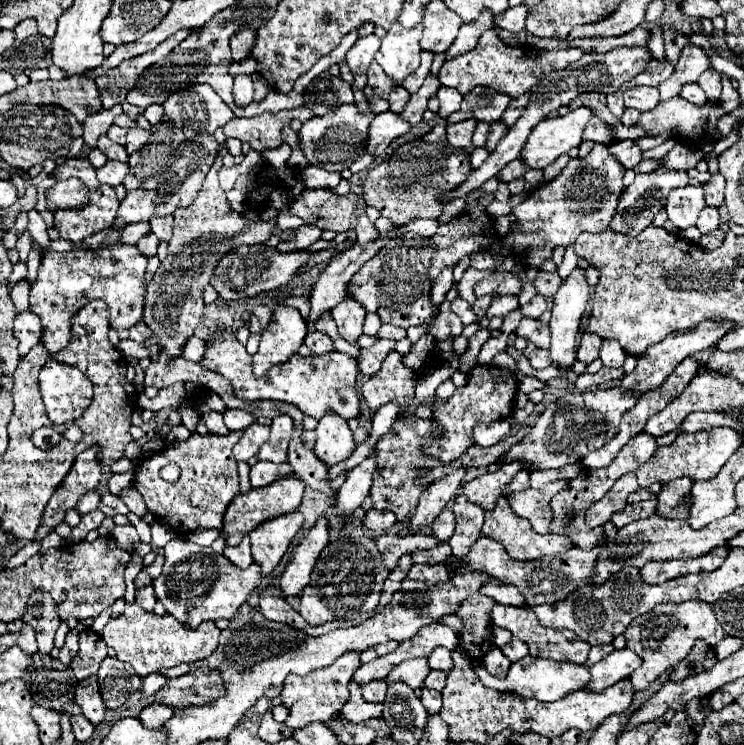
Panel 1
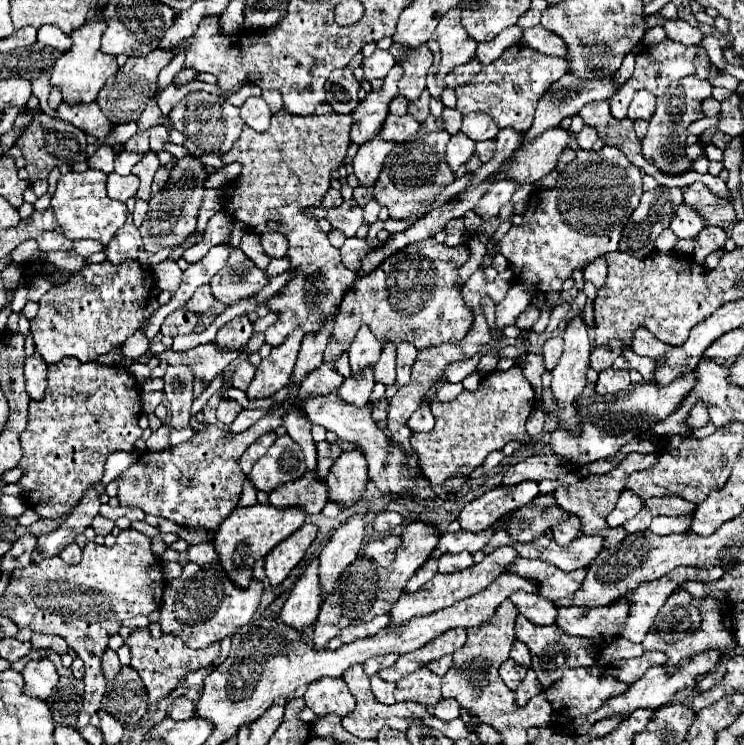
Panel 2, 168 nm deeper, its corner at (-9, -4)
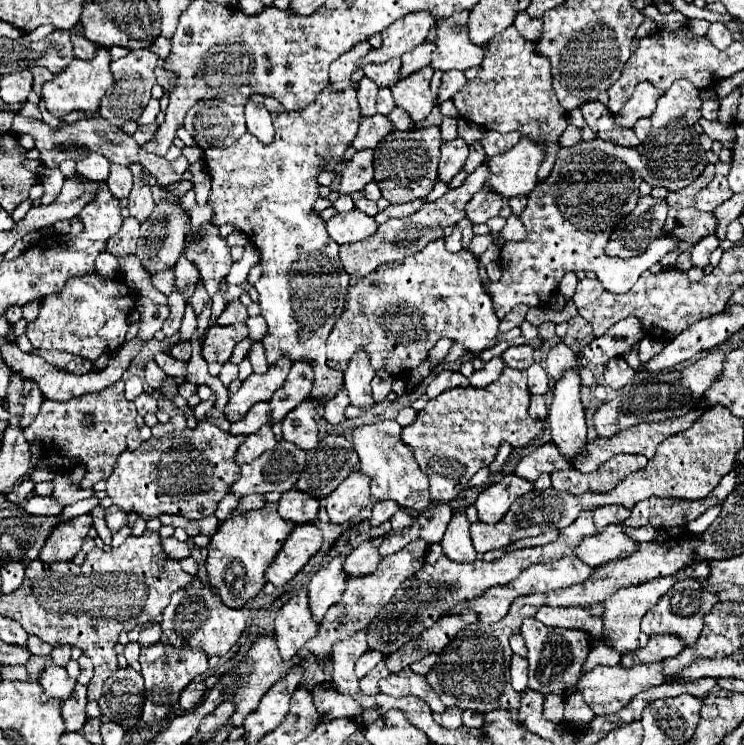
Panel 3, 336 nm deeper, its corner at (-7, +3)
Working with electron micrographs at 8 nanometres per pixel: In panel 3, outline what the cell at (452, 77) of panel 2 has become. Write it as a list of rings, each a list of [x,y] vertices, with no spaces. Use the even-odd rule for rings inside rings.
[[[446,71],[442,75],[442,85],[440,85],[440,93],[438,93],[438,103],[452,99],[454,93],[458,93],[464,85],[468,83],[468,79],[464,77],[462,71]]]

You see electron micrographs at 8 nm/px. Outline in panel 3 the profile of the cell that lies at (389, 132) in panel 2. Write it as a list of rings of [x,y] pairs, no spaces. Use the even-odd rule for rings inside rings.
[[[382,113],[362,117],[360,119],[360,129],[354,137],[354,149],[374,149],[388,133],[392,133],[394,127],[390,125],[390,119]]]

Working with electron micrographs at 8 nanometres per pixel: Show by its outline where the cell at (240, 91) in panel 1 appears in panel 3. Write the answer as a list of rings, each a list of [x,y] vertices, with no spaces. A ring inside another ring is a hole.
[[[254,101],[246,103],[246,125],[248,131],[262,143],[270,143],[274,139],[272,115],[264,107],[264,103],[254,103]]]

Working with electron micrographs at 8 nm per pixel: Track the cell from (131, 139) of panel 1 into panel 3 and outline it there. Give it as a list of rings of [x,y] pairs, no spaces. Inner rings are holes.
[[[132,163],[130,171],[134,175],[134,189],[132,189],[130,197],[128,197],[128,213],[142,223],[144,219],[150,217],[152,207],[154,207],[154,199],[152,199],[150,185],[146,183],[144,173],[142,173],[144,167],[140,163]]]

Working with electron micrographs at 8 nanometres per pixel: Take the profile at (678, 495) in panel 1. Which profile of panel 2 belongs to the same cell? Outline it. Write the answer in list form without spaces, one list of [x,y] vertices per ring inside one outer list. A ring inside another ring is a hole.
[[[656,516],[652,520],[650,530],[654,534],[680,534],[680,532],[688,532],[690,530],[690,516],[678,516],[678,518],[666,518],[666,516]]]

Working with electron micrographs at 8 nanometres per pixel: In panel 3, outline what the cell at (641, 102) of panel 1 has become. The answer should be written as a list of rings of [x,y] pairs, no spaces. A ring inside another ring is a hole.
[[[640,83],[634,89],[634,95],[628,99],[628,103],[622,107],[620,113],[616,113],[616,121],[622,127],[634,127],[634,123],[642,117],[650,117],[656,109],[656,101],[662,95],[662,91],[658,91],[654,85],[650,83]]]

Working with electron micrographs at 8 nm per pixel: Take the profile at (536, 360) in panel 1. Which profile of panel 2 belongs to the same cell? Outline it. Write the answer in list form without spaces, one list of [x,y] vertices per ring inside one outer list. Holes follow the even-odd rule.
[[[526,354],[522,360],[518,360],[518,366],[522,368],[524,378],[534,386],[536,400],[540,402],[540,396],[542,396],[542,380],[540,380],[540,376],[546,372],[542,354]]]

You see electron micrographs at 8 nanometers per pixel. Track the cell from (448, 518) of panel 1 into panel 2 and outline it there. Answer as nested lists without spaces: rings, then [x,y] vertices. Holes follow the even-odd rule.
[[[520,482],[516,486],[498,486],[484,496],[468,502],[460,512],[460,524],[464,530],[482,532],[488,530],[510,510],[516,510],[538,496],[538,482]]]

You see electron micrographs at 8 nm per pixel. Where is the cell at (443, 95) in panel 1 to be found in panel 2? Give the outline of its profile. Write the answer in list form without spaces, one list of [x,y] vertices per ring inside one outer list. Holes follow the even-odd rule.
[[[444,108],[442,120],[444,120],[444,130],[446,132],[450,132],[450,134],[458,134],[460,132],[462,116],[460,116],[460,112],[456,112],[456,108]]]

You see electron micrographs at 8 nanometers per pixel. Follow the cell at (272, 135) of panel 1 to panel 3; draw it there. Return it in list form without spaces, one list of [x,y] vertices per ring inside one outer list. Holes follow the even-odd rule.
[[[326,87],[320,93],[320,97],[306,109],[286,111],[282,115],[274,115],[272,119],[276,127],[276,137],[270,145],[262,145],[256,137],[246,133],[230,147],[224,147],[224,149],[212,147],[204,151],[204,161],[212,181],[208,205],[214,209],[214,217],[212,217],[214,225],[226,225],[226,223],[234,225],[236,231],[246,233],[250,243],[262,251],[260,265],[264,273],[254,287],[260,293],[262,317],[268,323],[268,333],[262,341],[266,349],[268,365],[274,365],[274,361],[280,355],[290,355],[292,361],[302,357],[308,359],[314,367],[314,389],[310,395],[330,399],[334,397],[334,393],[338,393],[338,389],[342,389],[342,373],[326,365],[326,339],[334,327],[336,317],[340,317],[344,309],[350,277],[342,269],[342,263],[338,257],[338,243],[330,239],[330,235],[326,233],[326,223],[322,221],[320,213],[314,209],[314,203],[320,197],[318,195],[320,183],[316,179],[326,165],[334,165],[342,161],[344,151],[352,145],[356,137],[358,123],[360,123],[356,89],[350,87],[346,89],[346,93],[334,93],[332,89]],[[312,293],[322,293],[324,297],[306,297]]]

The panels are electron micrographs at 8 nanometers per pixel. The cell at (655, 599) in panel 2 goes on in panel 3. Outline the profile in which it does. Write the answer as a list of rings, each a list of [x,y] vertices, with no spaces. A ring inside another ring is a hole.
[[[688,565],[686,569],[680,569],[678,573],[670,575],[670,577],[658,577],[654,581],[646,581],[642,585],[636,587],[626,587],[626,589],[618,589],[618,593],[614,593],[612,597],[608,597],[604,601],[604,643],[608,643],[610,647],[614,647],[618,653],[626,653],[626,651],[634,651],[638,649],[638,635],[640,635],[640,621],[646,615],[646,611],[650,611],[658,599],[680,579],[692,577],[692,579],[706,579],[710,575],[710,565]]]

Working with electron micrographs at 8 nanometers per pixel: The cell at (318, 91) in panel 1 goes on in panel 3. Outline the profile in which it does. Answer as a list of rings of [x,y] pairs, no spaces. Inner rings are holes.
[[[360,41],[358,45],[354,45],[354,49],[346,51],[342,57],[338,57],[338,61],[334,61],[334,65],[330,65],[330,87],[334,91],[344,91],[348,87],[352,87],[352,73],[358,69],[358,61],[370,51],[370,43],[368,41]]]

